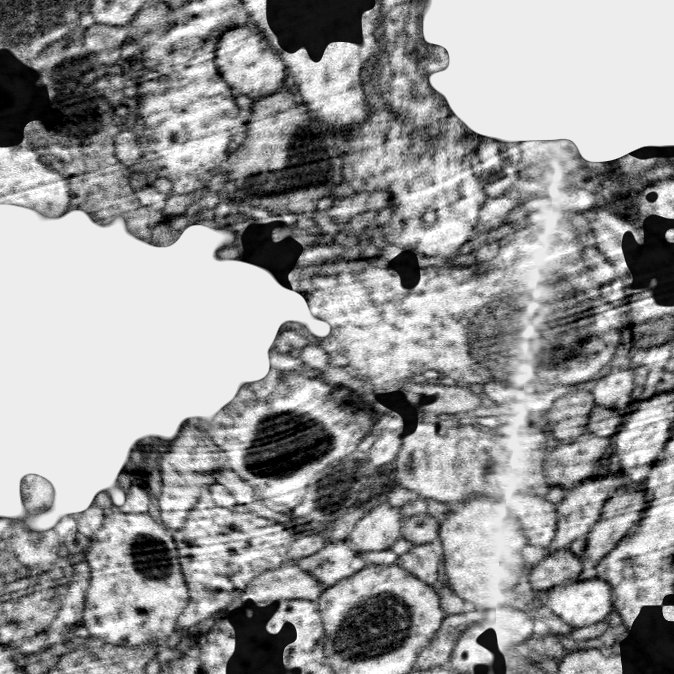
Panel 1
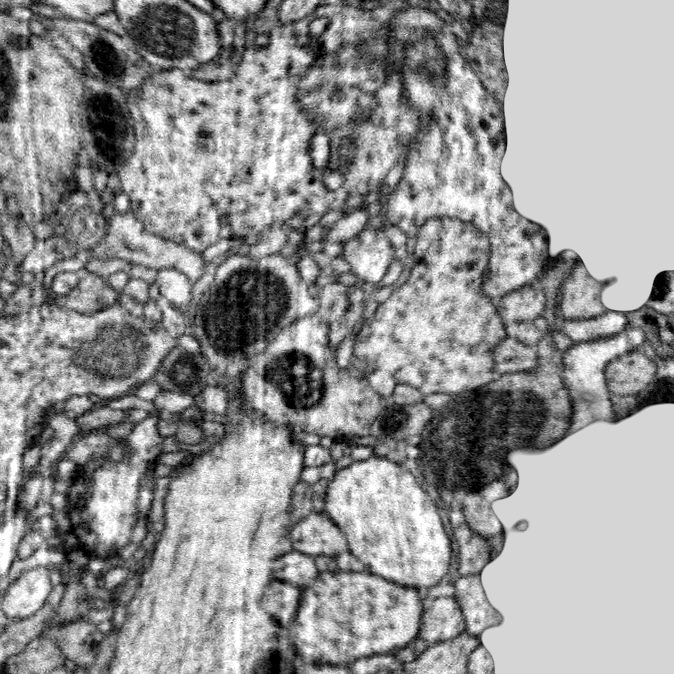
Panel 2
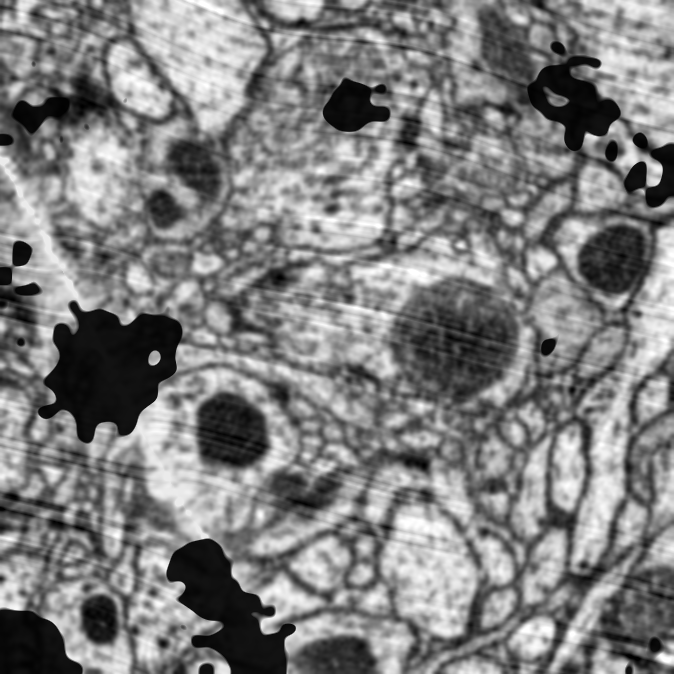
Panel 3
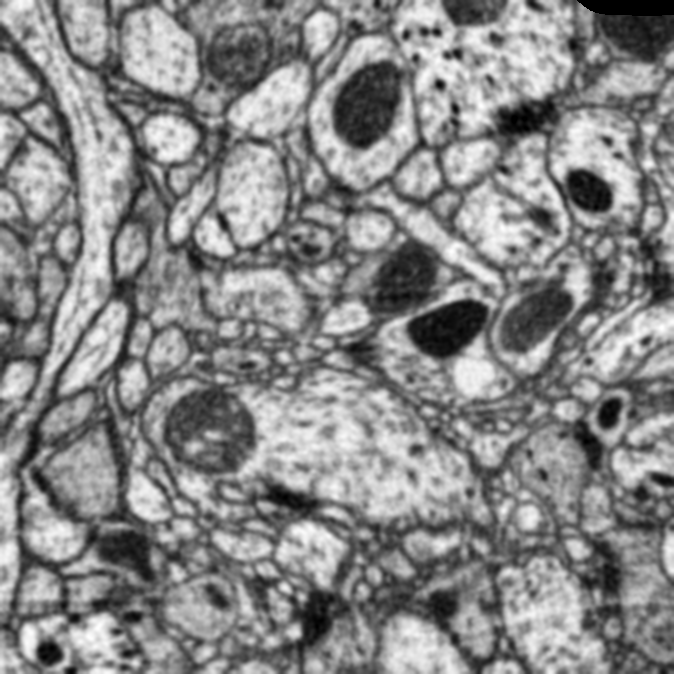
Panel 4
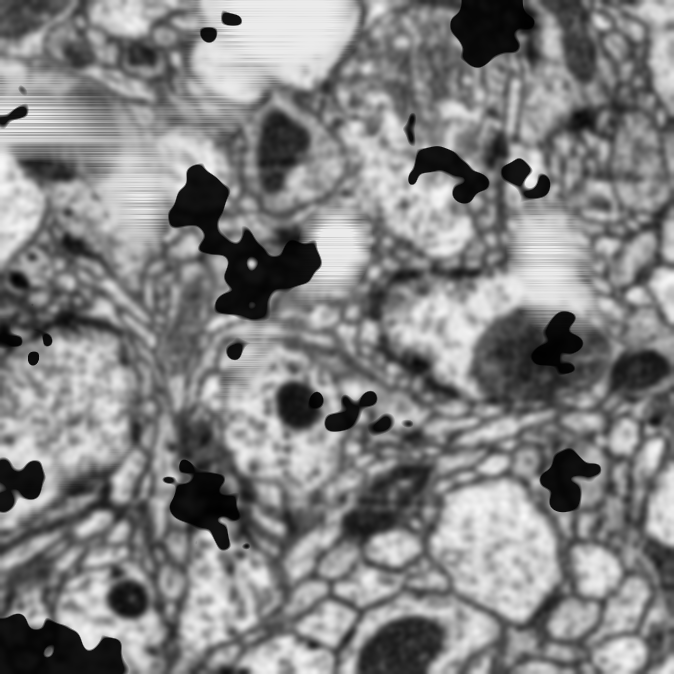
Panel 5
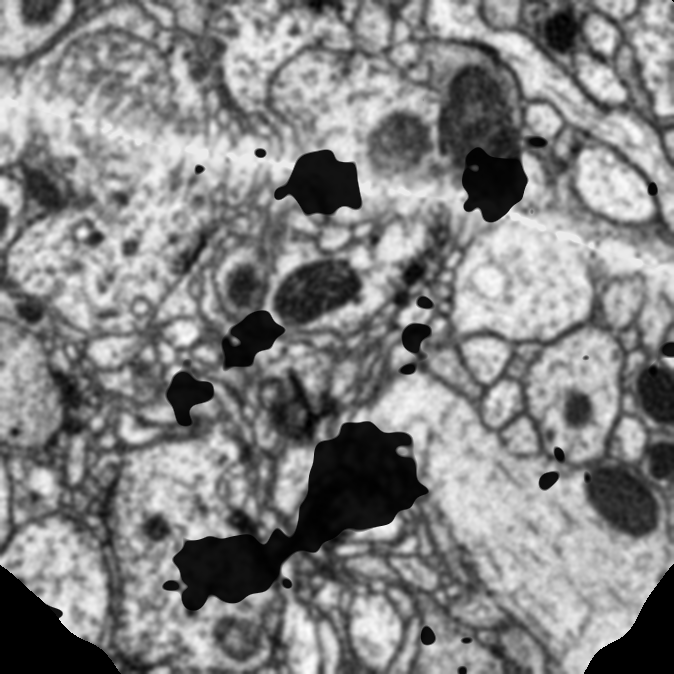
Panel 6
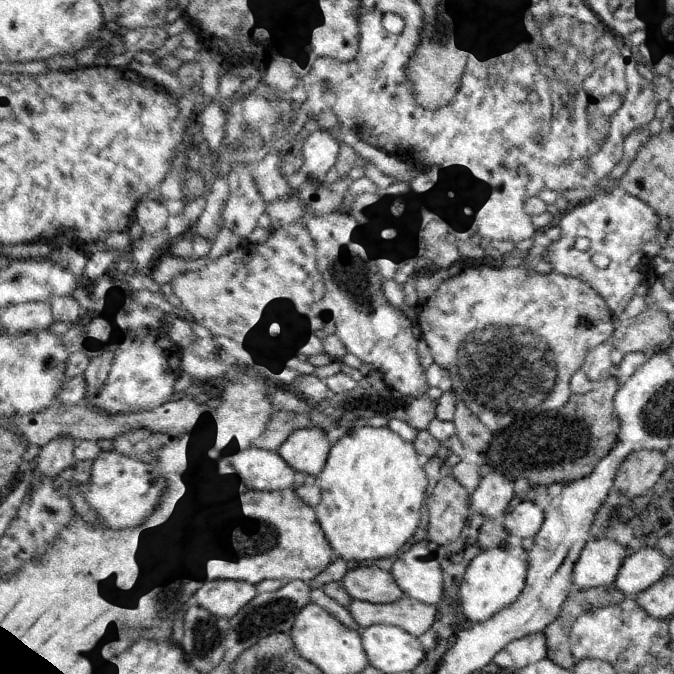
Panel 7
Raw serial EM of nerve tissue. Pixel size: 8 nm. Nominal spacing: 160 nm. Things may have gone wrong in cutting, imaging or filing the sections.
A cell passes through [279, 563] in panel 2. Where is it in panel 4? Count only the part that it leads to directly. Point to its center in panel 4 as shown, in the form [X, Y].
[417, 178]

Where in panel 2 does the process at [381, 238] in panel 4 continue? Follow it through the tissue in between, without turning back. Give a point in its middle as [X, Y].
[318, 535]

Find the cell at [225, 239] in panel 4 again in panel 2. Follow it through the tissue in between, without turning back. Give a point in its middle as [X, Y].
[486, 611]

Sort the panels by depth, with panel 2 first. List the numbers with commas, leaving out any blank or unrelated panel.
2, 6, 7, 5, 3, 1, 4

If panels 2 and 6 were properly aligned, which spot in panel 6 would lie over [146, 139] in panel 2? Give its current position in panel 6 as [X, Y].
[62, 286]

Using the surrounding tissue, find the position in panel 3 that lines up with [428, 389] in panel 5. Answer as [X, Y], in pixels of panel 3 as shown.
[359, 376]

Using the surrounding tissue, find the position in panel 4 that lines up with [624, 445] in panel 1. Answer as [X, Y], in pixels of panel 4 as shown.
[136, 307]

